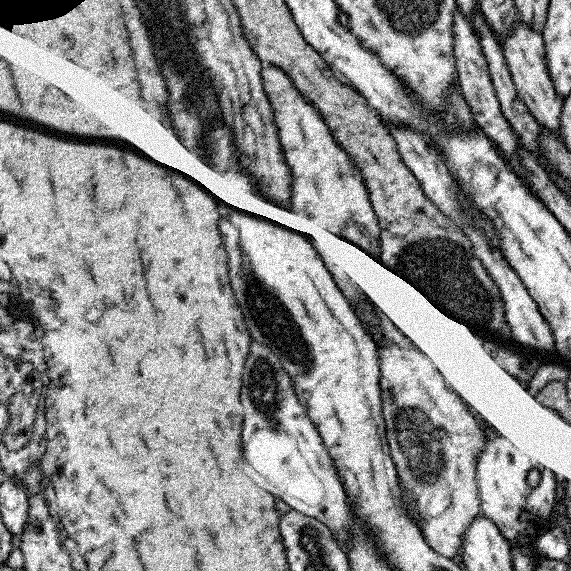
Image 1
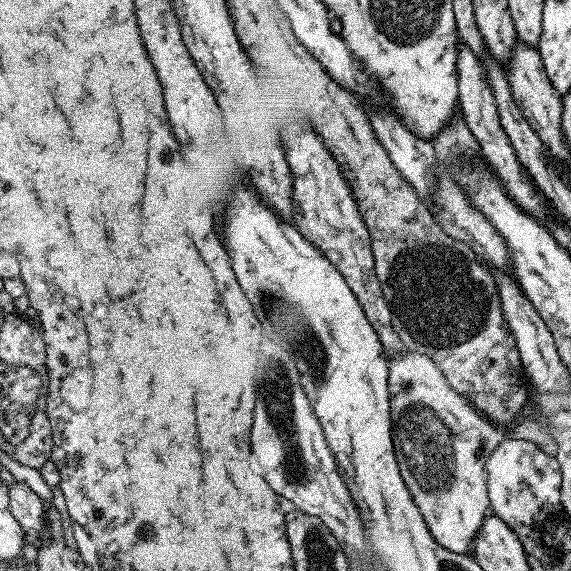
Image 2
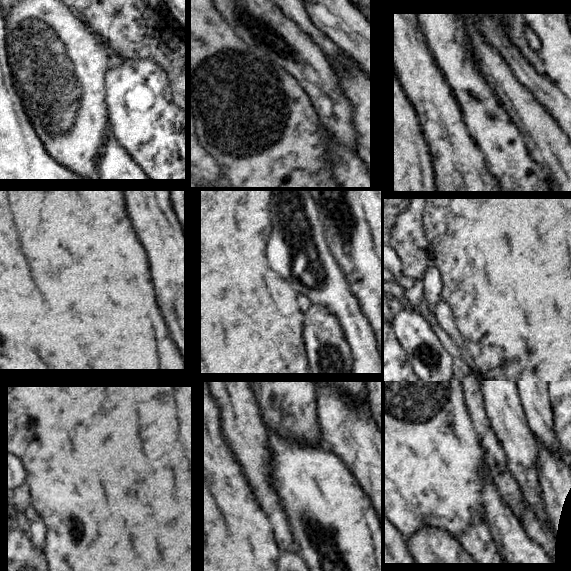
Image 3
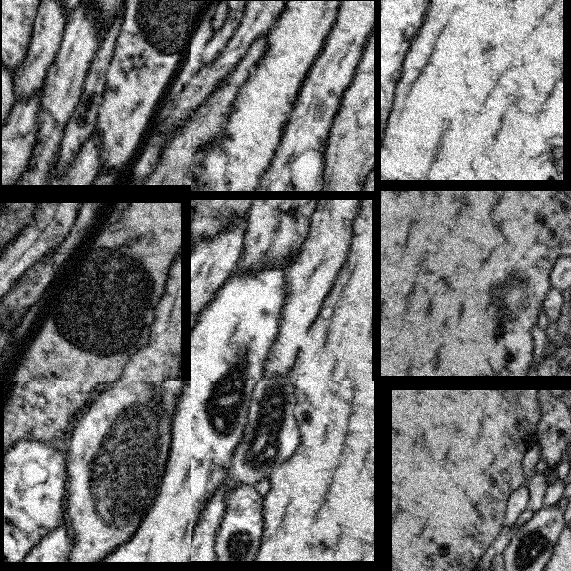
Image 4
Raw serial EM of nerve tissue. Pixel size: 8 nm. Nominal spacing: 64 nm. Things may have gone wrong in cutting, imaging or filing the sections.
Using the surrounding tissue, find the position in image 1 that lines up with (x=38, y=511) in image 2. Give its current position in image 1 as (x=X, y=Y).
(x=29, y=521)

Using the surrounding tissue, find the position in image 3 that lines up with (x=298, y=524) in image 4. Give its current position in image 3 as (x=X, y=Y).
(x=272, y=339)

